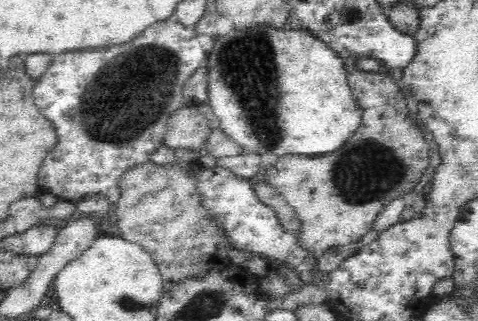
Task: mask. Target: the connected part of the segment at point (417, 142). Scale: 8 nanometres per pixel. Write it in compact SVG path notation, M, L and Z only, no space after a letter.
M362 70L360 73L347 75L347 82L362 113L362 124L350 137L350 143L344 145L338 153L326 153L320 157L279 157L274 165L263 167L255 179L259 183L273 187L287 207L295 213L295 219L299 223L299 228L293 233L295 243L305 251L308 260L314 262L318 262L330 249L348 244L359 245L360 238L372 230L376 217L382 213L386 205L398 197L408 198L429 167L430 145L424 140L424 134L415 121L410 119L406 100L392 75L378 75Z

